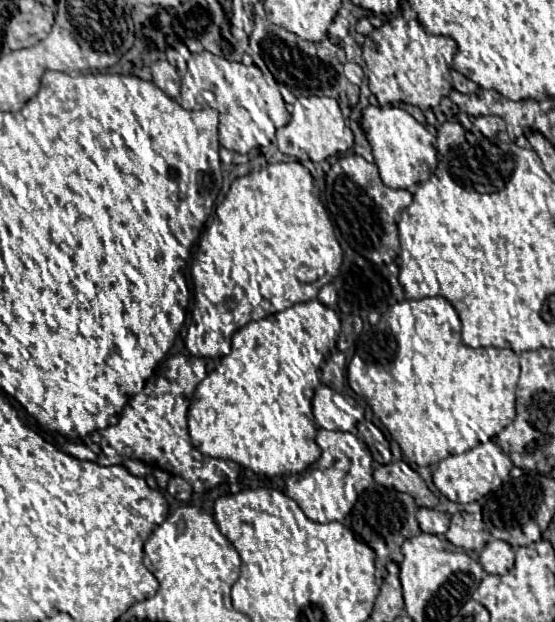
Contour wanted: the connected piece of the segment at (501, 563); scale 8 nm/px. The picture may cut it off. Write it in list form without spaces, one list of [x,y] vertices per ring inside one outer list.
[[[492,539],[480,553],[480,563],[486,573],[504,575],[514,567],[514,549],[506,541]]]

